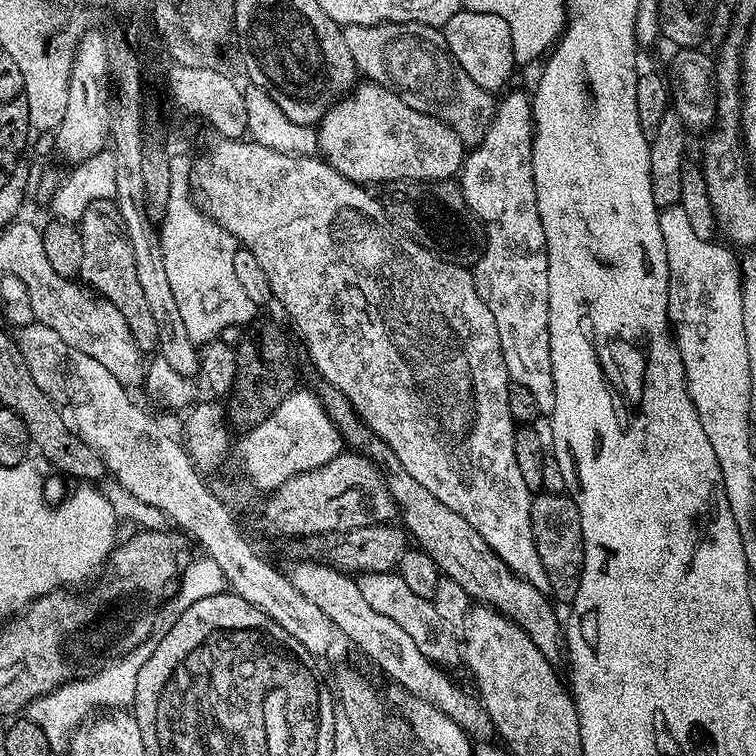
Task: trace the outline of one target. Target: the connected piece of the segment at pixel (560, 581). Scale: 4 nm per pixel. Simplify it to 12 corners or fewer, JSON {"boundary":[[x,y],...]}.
{"boundary":[[541,491],[530,522],[551,595],[564,606],[584,568],[571,496]]}

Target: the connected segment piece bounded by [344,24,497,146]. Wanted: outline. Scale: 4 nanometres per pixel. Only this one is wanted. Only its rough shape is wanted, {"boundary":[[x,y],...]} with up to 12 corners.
{"boundary":[[349,24],[365,81],[479,144],[496,111],[425,24]]}

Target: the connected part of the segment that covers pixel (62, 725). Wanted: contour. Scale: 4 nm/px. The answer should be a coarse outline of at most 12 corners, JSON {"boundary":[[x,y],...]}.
{"boundary":[[113,662],[33,701],[29,719],[51,743],[89,710],[124,708],[140,668]]}

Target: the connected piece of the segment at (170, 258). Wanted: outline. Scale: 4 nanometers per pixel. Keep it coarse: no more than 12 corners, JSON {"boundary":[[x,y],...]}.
{"boundary":[[177,195],[159,225],[186,334],[203,346],[257,319],[238,247]]}

